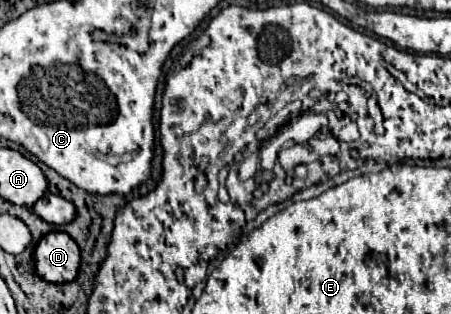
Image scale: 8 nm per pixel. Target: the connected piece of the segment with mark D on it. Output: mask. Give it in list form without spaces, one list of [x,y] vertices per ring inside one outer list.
[[[63,231],[47,233],[35,247],[35,267],[49,283],[69,283],[81,265],[79,245]]]

